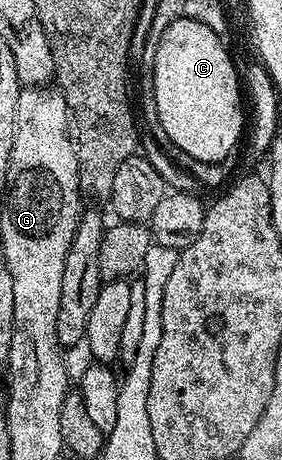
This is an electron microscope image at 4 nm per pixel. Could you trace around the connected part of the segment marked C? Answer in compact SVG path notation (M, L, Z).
M184 18L171 22L164 30L154 55L157 79L154 101L159 121L175 145L203 163L228 160L237 142L240 139L242 142L247 127L239 67L237 71L224 42L226 40L207 25Z

